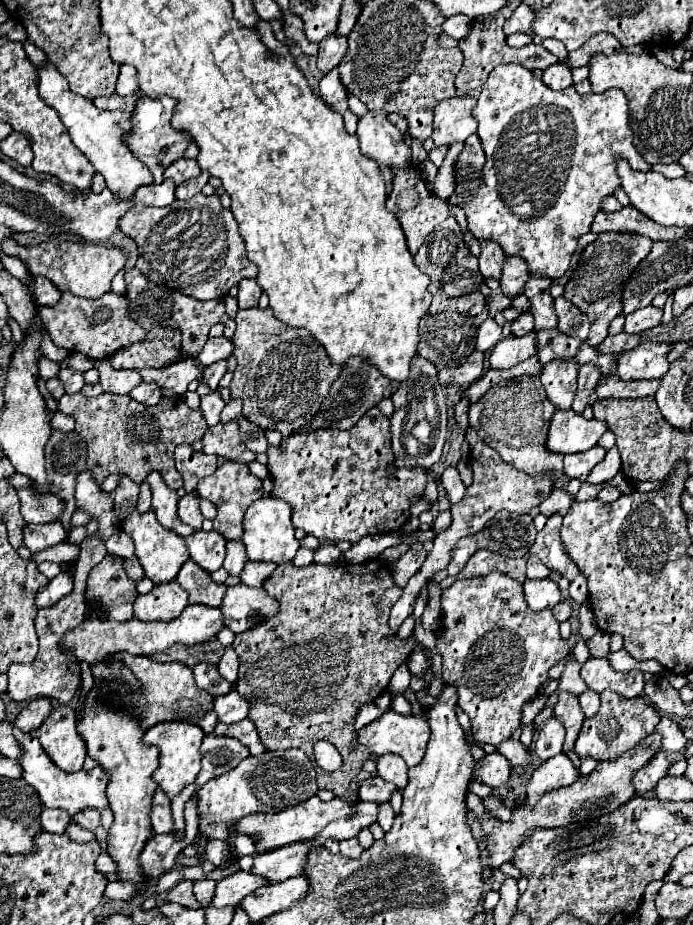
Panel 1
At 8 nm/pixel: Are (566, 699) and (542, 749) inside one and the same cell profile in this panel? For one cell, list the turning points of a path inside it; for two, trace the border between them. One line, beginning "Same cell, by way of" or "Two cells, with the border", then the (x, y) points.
Two cells, with the border (553, 717), (556, 717), (558, 720), (561, 720), (561, 723), (565, 728), (565, 740), (562, 752)

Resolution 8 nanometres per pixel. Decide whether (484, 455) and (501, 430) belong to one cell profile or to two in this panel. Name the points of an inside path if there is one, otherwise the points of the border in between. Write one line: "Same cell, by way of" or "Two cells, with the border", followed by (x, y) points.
Two cells, with the border (470, 426), (476, 429), (477, 435), (482, 440), (485, 440), (485, 443), (492, 447), (505, 463), (509, 463), (515, 469), (522, 471)

